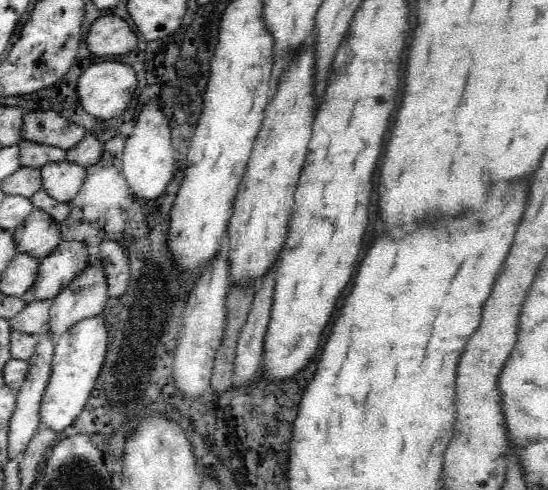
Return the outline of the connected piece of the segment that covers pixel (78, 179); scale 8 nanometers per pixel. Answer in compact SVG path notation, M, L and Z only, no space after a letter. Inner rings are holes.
M64 160L44 164L40 174L44 191L54 200L68 203L80 192L86 178L86 167Z

